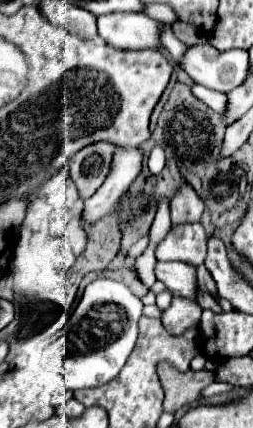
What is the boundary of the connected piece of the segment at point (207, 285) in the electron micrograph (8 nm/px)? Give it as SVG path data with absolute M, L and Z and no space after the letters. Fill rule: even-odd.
M199 265L199 269L197 269L197 279L199 279L201 291L207 291L207 293L211 293L211 295L215 297L215 281L213 281L211 273L207 273L207 267L205 267L205 265Z

